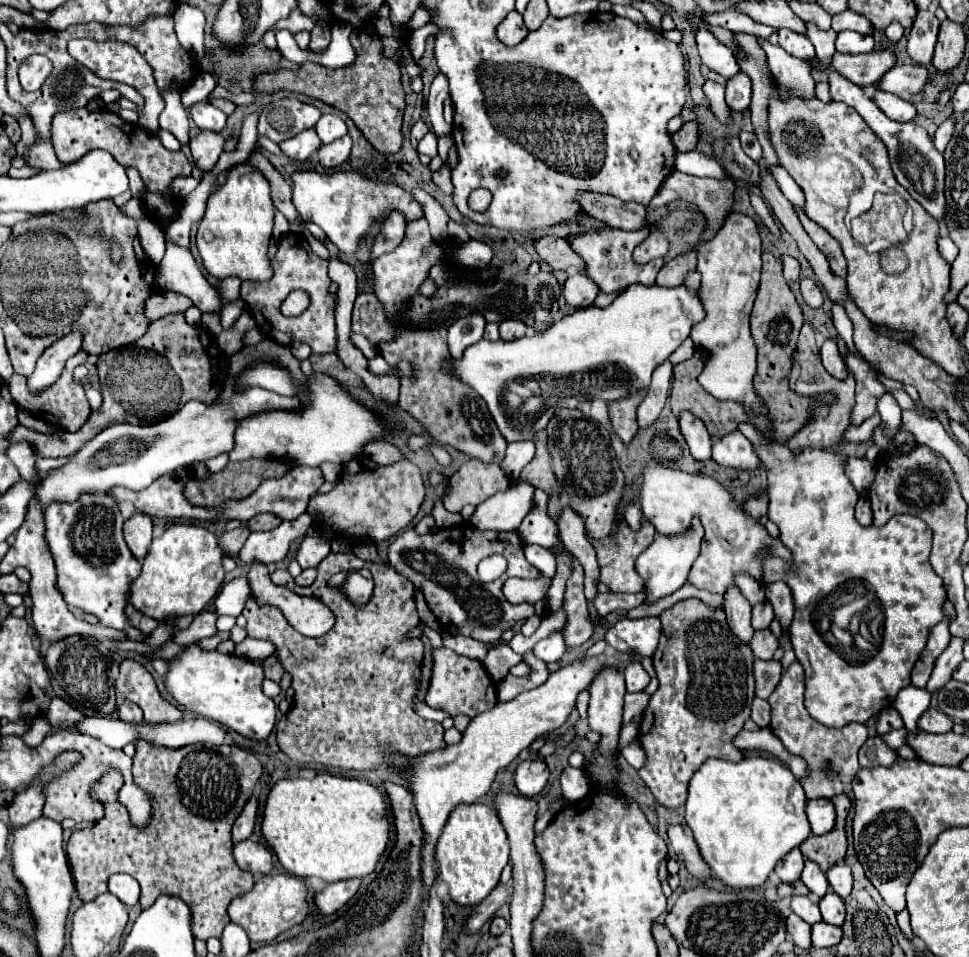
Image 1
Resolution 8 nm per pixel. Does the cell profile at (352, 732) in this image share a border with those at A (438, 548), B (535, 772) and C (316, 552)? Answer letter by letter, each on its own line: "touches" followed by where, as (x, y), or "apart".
A: touches (402, 574)
B: apart
C: touches (322, 559)

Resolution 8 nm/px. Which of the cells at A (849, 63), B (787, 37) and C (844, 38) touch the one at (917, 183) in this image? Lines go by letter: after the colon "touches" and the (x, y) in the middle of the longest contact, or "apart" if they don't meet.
A: touches (845, 76)
B: touches (813, 46)
C: touches (834, 42)

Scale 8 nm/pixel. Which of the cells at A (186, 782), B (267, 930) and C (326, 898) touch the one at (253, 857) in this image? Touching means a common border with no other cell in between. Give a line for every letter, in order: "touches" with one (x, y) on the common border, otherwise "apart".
A: touches (237, 864)
B: touches (263, 875)
C: touches (269, 848)

